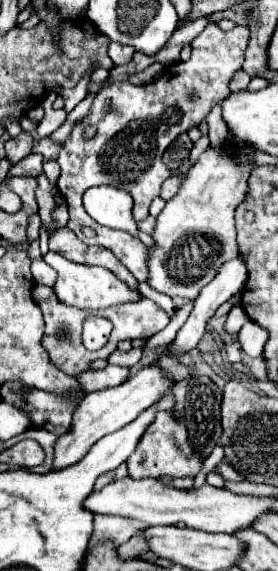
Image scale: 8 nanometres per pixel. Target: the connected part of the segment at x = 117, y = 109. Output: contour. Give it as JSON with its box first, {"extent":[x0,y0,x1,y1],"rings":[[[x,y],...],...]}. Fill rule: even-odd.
{"extent":[58,21,250,281],"rings":[[[210,21],[208,27],[190,43],[192,57],[186,63],[172,63],[164,67],[162,75],[148,85],[132,85],[124,81],[104,87],[96,95],[90,113],[74,125],[70,139],[60,151],[58,163],[62,167],[62,175],[58,179],[58,189],[68,203],[68,227],[84,243],[110,249],[138,281],[146,281],[148,277],[148,248],[130,234],[98,225],[94,219],[84,217],[80,193],[94,185],[124,187],[134,197],[134,217],[148,217],[152,199],[160,195],[162,183],[170,177],[170,171],[162,165],[162,153],[178,135],[198,127],[200,121],[206,119],[206,113],[210,113],[210,107],[230,95],[228,83],[234,73],[242,69],[248,41],[250,31],[246,25],[222,31],[214,21]],[[190,91],[198,93],[196,101],[190,99]],[[88,125],[96,127],[96,135],[84,139],[82,131]],[[84,227],[94,229],[96,237],[86,237],[82,233]]]}

